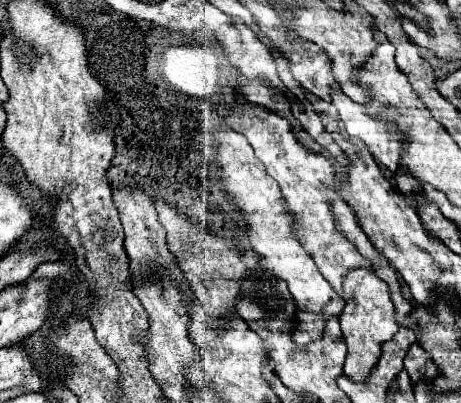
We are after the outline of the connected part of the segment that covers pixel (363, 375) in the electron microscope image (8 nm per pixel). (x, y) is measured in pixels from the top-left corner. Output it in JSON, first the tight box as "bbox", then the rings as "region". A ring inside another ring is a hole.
{"bbox":[339,271,399,381],"region":[[[351,271],[345,277],[345,309],[339,317],[341,331],[347,343],[347,359],[345,359],[345,375],[353,381],[367,381],[373,373],[381,357],[381,345],[399,331],[399,323],[395,321],[395,305],[391,301],[391,293],[385,281],[375,277],[369,271]]]}

